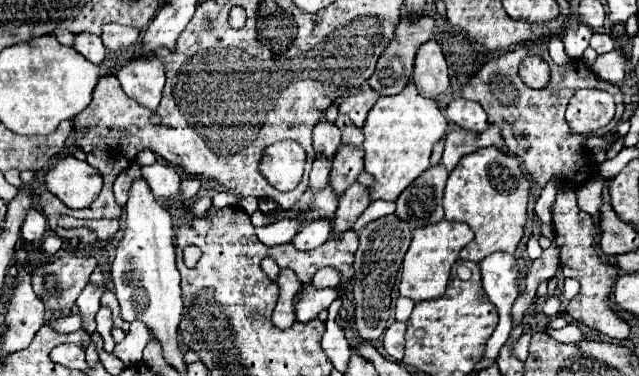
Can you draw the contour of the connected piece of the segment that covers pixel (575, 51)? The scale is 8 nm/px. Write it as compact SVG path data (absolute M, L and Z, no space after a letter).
M567 22L565 26L565 32L561 34L561 40L565 44L565 52L577 60L581 58L581 54L589 48L589 38L591 38L593 30L587 28L585 24L581 22Z

